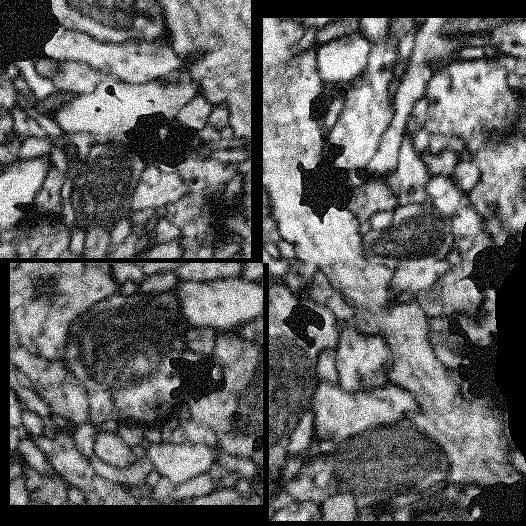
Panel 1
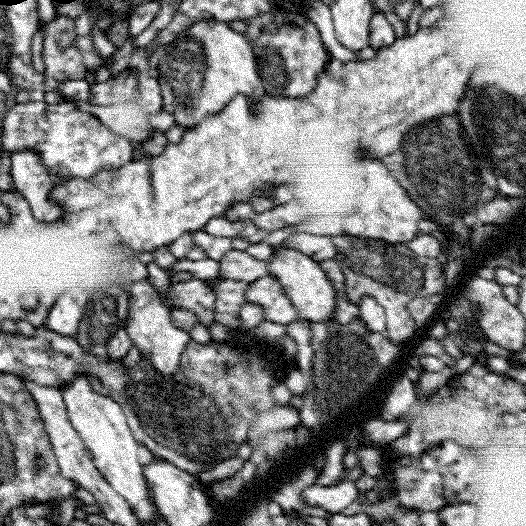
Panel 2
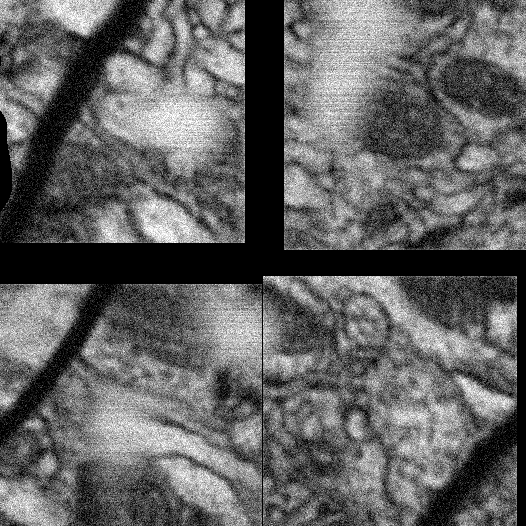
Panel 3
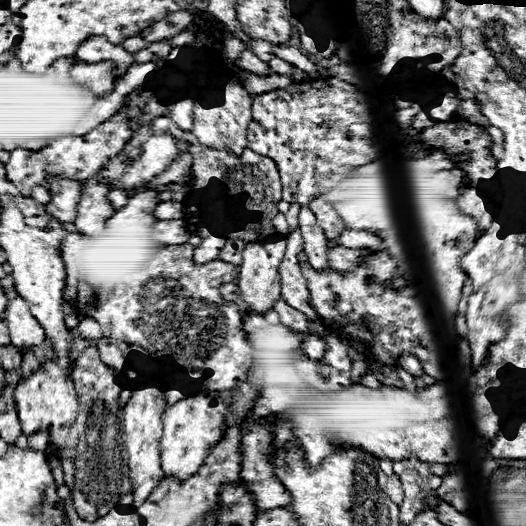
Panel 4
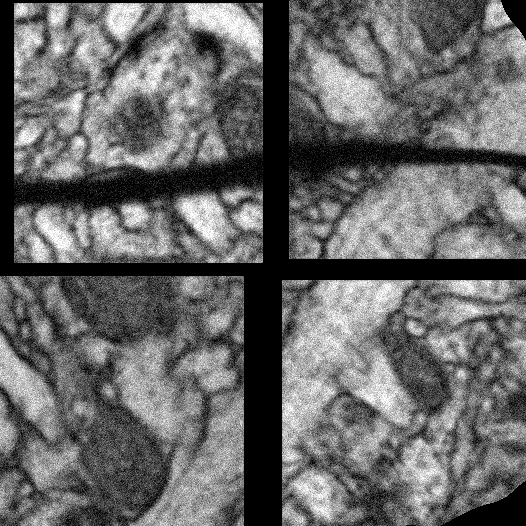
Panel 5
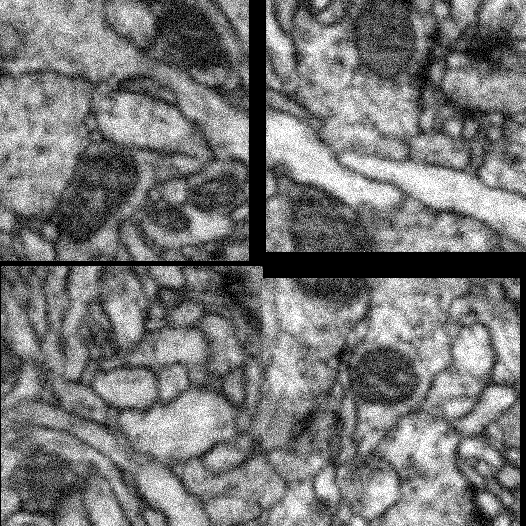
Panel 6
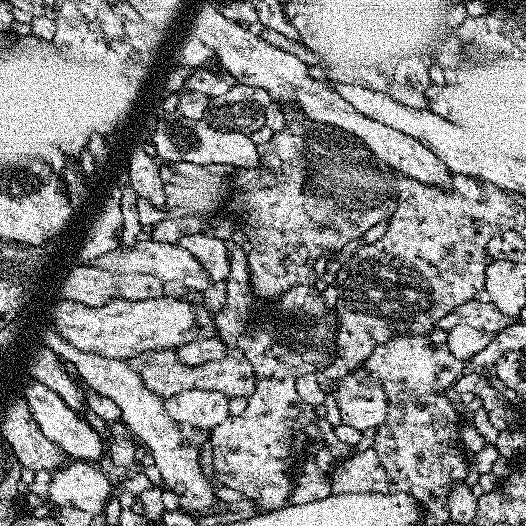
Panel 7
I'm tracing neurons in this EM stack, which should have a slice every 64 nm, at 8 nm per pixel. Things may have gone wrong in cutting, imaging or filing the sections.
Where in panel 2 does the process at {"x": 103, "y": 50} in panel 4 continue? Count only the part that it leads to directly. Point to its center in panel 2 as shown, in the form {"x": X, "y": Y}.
{"x": 462, "y": 518}

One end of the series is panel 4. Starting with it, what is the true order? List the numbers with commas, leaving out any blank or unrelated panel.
4, 1, 5, 2, 3, 7, 6

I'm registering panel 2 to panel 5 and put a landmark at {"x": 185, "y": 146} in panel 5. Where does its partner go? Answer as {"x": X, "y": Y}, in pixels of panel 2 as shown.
{"x": 265, "y": 431}

